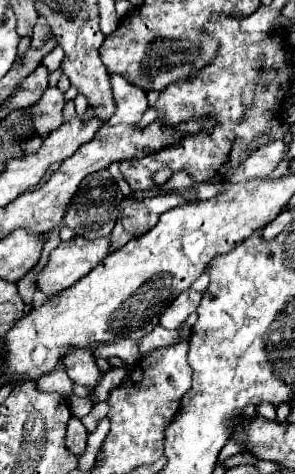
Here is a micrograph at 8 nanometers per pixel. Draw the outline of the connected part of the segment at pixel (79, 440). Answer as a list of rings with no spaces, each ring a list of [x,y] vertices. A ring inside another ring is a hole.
[[[70,417],[68,427],[66,427],[66,447],[70,449],[70,453],[80,455],[84,451],[84,447],[86,447],[86,437],[88,437],[88,431],[80,423],[80,419]]]

